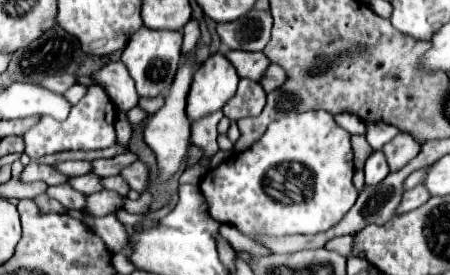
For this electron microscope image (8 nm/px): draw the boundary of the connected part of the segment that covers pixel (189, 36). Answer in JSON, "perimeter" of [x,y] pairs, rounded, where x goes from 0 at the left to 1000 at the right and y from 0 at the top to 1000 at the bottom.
{"perimeter":[[[424,69],[407,105],[407,156],[402,193],[418,196],[438,164],[444,138],[444,105],[438,73]]]}

